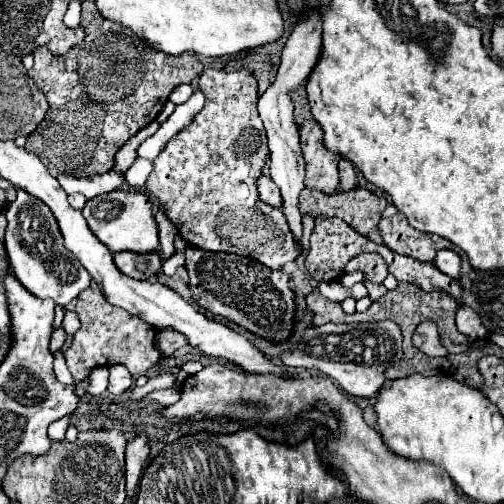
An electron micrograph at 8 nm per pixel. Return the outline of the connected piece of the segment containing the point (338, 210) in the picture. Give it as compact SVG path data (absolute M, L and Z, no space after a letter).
M305 188L301 192L301 214L303 216L308 214L309 216L313 216L314 219L337 216L343 222L347 222L353 230L357 230L361 236L369 238L375 244L383 244L381 234L377 232L377 220L381 220L381 212L383 212L385 206L387 206L385 198L379 198L373 192L363 190L363 188L355 188L353 192L343 192L343 194L324 194L323 192L319 192L319 190L310 188Z

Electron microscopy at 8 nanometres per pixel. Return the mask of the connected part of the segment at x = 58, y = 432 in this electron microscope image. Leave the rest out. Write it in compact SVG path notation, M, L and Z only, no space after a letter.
M65 416L65 418L61 418L61 420L57 420L57 422L53 422L51 426L49 426L49 430L47 430L47 434L49 434L49 438L51 440L63 440L65 438L65 430L69 428L69 416Z

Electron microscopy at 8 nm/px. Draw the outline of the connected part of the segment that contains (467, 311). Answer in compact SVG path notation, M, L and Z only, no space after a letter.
M459 306L459 308L457 308L455 322L457 322L457 328L459 328L463 334L471 336L473 340L489 336L489 332L485 330L485 326L483 326L481 320L479 320L479 314L477 314L473 308L469 308L469 306Z

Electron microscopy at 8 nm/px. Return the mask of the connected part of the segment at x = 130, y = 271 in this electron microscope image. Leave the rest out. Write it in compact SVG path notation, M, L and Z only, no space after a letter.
M117 252L113 254L113 262L119 272L131 276L135 280L147 280L161 270L159 254L135 254L135 252Z

